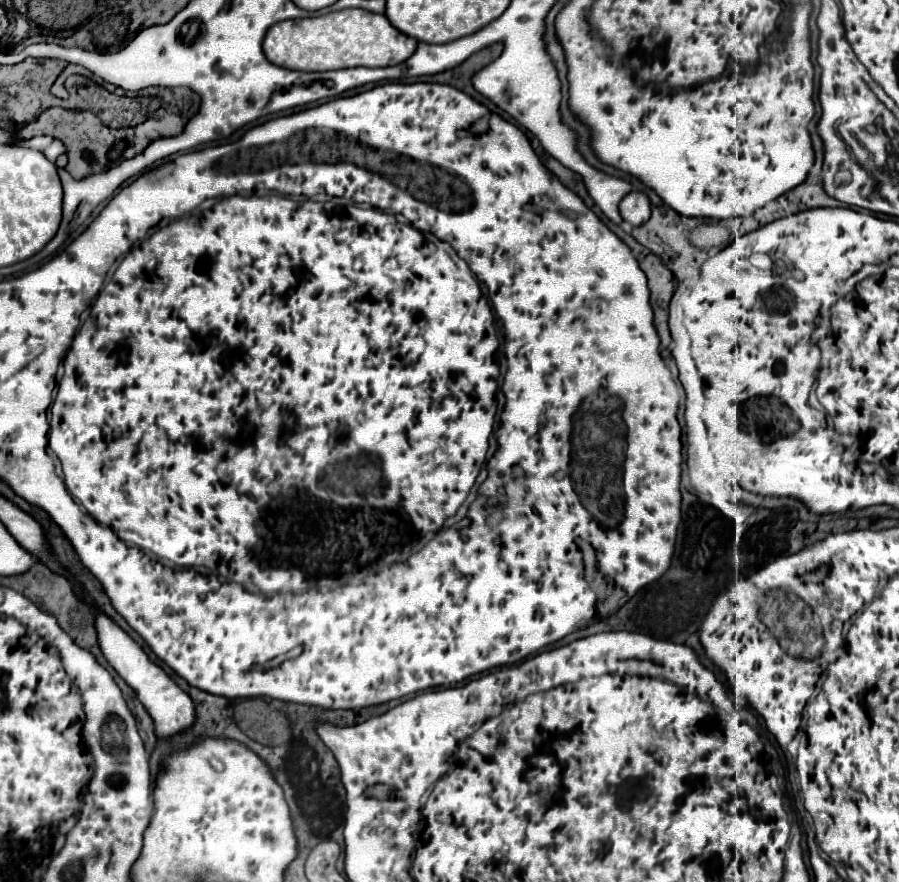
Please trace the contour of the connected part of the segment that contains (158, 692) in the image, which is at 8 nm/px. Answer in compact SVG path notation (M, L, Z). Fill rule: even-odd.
M104 613L98 615L96 619L96 631L98 631L98 643L100 649L104 653L104 657L108 659L108 663L120 673L120 677L136 691L138 699L142 701L142 705L146 707L146 711L152 715L154 719L154 731L156 735L162 737L170 737L182 729L186 729L194 719L194 703L192 699L156 665L148 659L148 655L142 651L140 645L136 645L110 617L106 617Z

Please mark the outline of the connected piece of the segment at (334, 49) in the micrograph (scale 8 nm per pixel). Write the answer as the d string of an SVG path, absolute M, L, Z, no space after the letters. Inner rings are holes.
M342 9L320 17L288 19L268 29L262 49L270 63L298 71L332 71L344 67L388 67L406 61L418 41L390 25L386 15L364 9Z

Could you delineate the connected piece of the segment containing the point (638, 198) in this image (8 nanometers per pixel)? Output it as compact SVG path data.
M634 191L628 193L620 201L620 215L632 227L644 225L644 221L648 221L648 217L650 217L650 201L648 201L648 197L644 193L634 193Z

